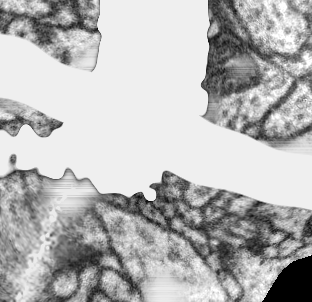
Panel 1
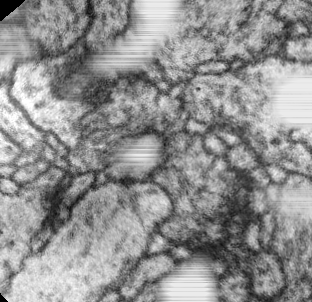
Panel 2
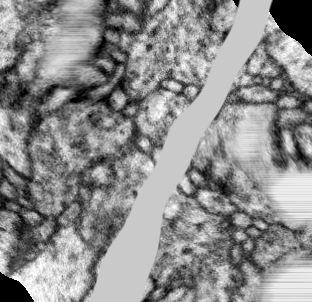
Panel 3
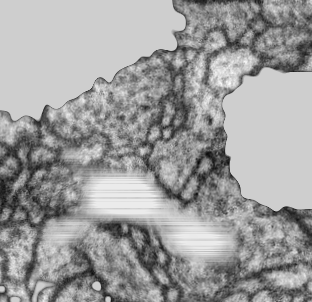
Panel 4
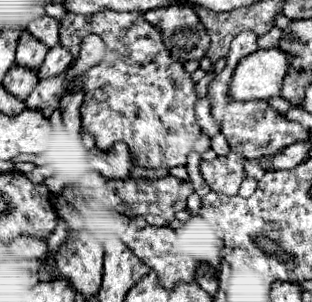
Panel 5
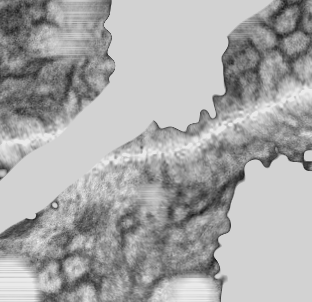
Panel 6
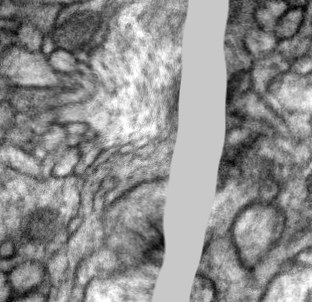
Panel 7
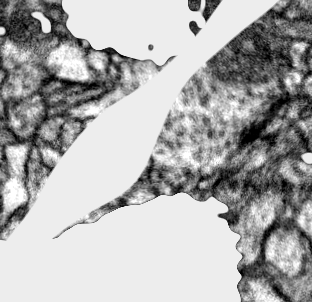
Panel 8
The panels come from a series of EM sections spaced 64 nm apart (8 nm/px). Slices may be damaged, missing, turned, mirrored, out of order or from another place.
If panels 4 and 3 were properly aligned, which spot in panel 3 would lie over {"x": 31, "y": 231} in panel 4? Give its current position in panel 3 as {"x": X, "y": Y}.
{"x": 0, "y": 167}

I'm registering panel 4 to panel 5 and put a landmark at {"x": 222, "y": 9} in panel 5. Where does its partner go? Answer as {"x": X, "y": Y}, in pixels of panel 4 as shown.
{"x": 194, "y": 1}

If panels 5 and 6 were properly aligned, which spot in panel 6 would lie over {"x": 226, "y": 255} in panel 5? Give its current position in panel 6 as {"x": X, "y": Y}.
{"x": 117, "y": 239}

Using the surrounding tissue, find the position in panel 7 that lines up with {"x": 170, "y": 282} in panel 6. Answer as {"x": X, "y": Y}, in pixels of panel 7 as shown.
{"x": 98, "y": 281}

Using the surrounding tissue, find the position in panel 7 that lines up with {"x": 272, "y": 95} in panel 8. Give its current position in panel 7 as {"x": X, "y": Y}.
{"x": 233, "y": 63}

